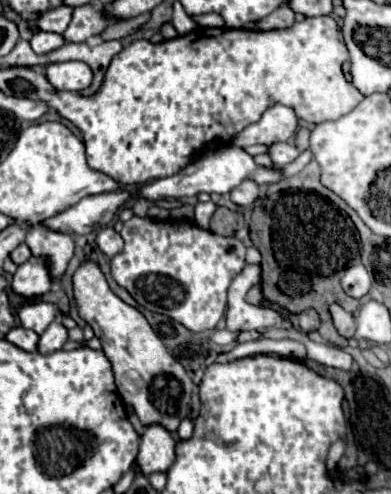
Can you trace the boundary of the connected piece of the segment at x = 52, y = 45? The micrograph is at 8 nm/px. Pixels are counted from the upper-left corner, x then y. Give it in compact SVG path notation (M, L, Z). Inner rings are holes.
M36 32L34 34L34 38L32 38L32 50L36 52L36 54L46 54L46 52L52 52L52 50L56 50L56 48L60 48L60 46L64 46L66 44L66 40L64 40L64 36L62 34L54 34L54 32Z

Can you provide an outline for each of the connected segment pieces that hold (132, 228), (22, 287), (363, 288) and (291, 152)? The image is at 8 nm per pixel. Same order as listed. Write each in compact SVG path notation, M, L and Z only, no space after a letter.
M132 216L122 228L124 250L112 258L112 276L146 310L160 312L190 332L214 330L226 310L226 290L246 266L246 246L234 236L218 236L186 220L156 222Z
M30 258L28 262L20 264L18 270L12 276L10 288L14 294L32 298L42 296L48 290L52 290L52 280L48 274L48 268L42 258Z
M356 264L356 266L350 266L346 272L344 272L344 278L342 278L342 288L348 296L352 298L362 298L368 294L368 290L372 288L372 276L366 272L366 268L362 264Z
M278 142L278 144L272 144L272 146L270 146L270 158L274 160L276 166L290 164L290 162L294 162L298 156L300 156L300 152L298 152L298 148L296 148L294 144Z

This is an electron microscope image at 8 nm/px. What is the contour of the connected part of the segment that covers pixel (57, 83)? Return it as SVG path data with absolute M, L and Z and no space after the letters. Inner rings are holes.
M68 60L68 62L52 62L44 66L48 82L56 90L70 90L70 92L80 92L86 88L92 80L92 70L78 60Z

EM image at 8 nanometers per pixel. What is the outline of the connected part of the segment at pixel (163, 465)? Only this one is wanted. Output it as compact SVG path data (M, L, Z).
M148 424L146 432L140 436L140 472L146 476L152 472L166 472L168 466L174 462L174 446L176 442L164 426Z

